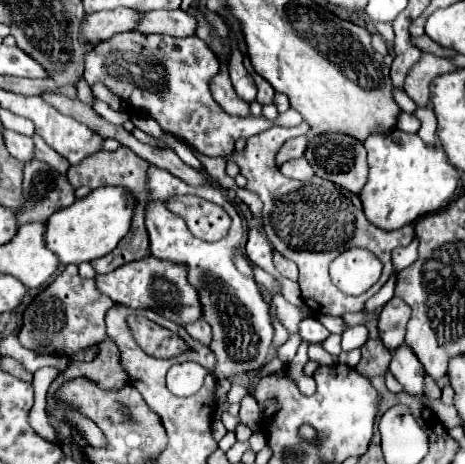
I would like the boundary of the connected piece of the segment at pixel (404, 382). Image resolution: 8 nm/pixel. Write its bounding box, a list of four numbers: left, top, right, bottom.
[390,345,424,401]

